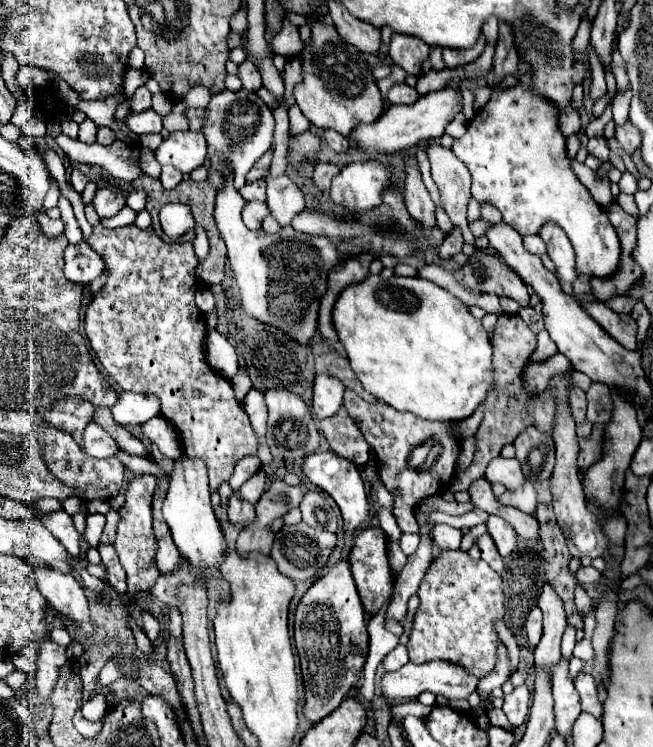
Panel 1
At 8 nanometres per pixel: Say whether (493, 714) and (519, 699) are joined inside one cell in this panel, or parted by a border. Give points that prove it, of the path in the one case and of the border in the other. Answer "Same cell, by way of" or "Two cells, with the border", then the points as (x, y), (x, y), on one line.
Two cells, with the border (502, 709), (506, 713), (506, 716), (508, 717), (508, 720), (510, 721), (510, 724), (512, 725), (512, 728), (514, 730)

